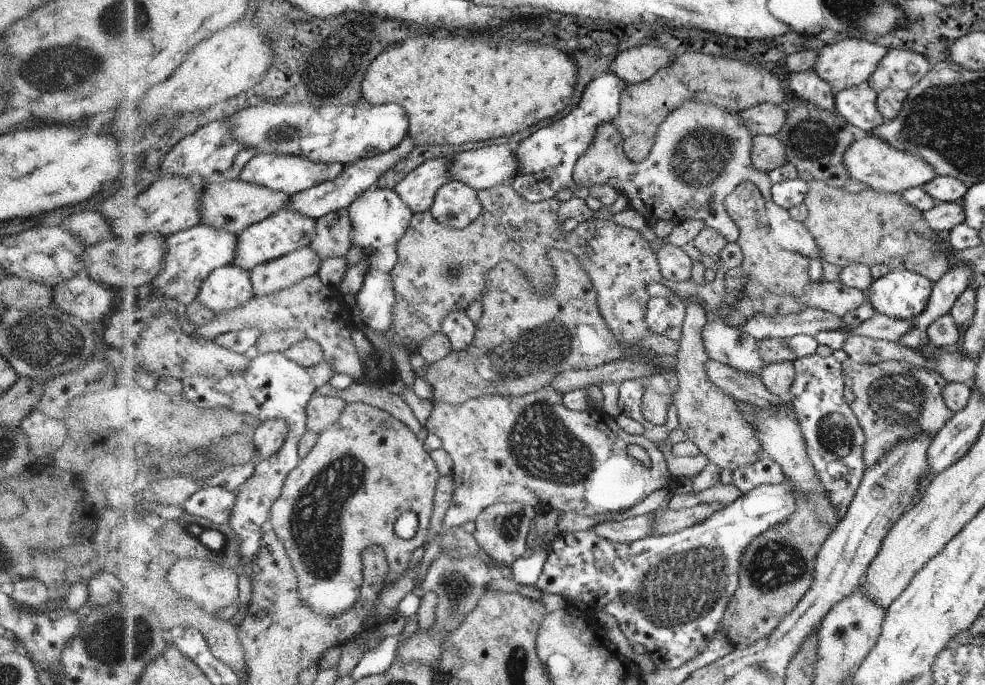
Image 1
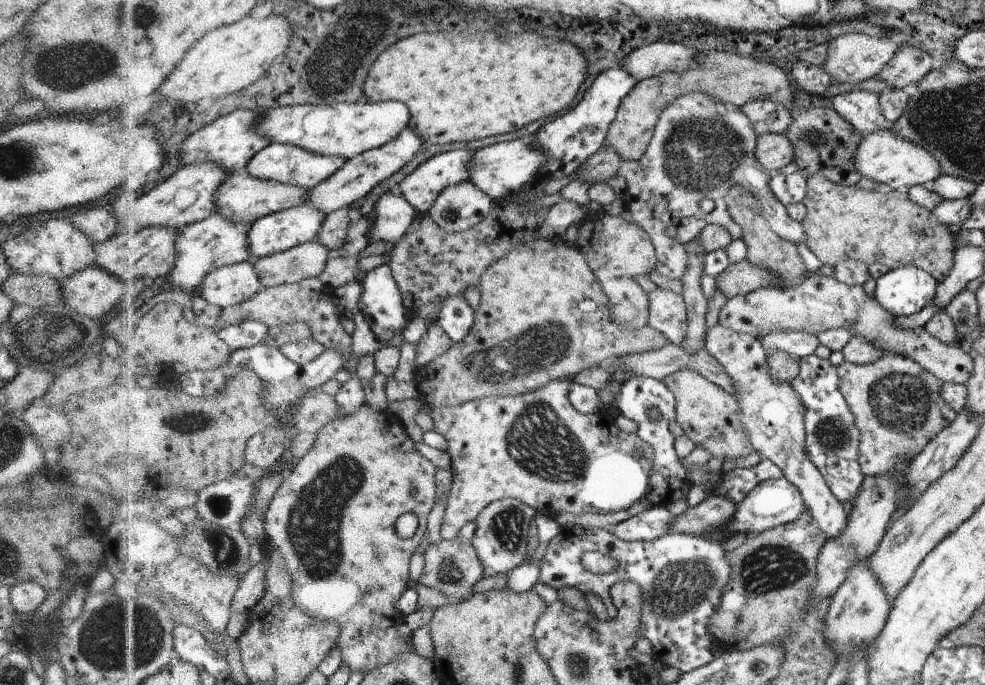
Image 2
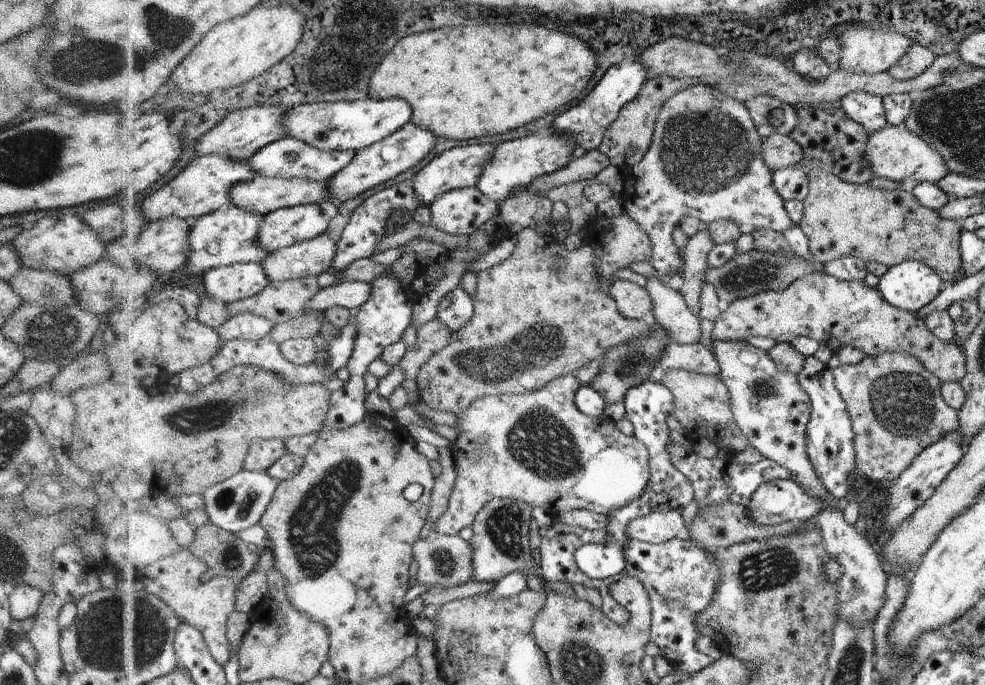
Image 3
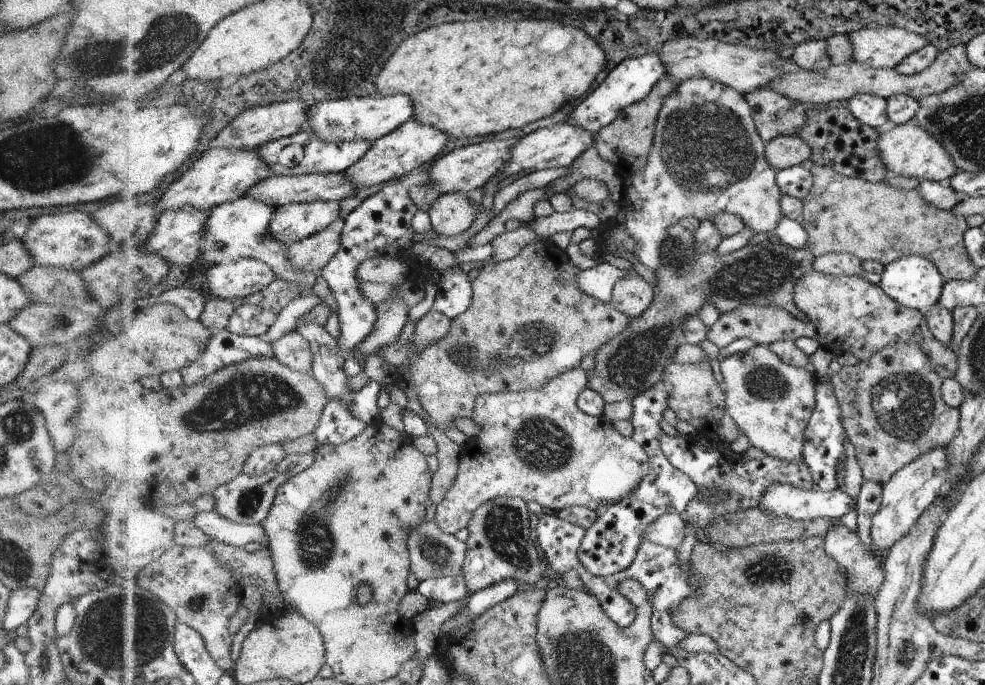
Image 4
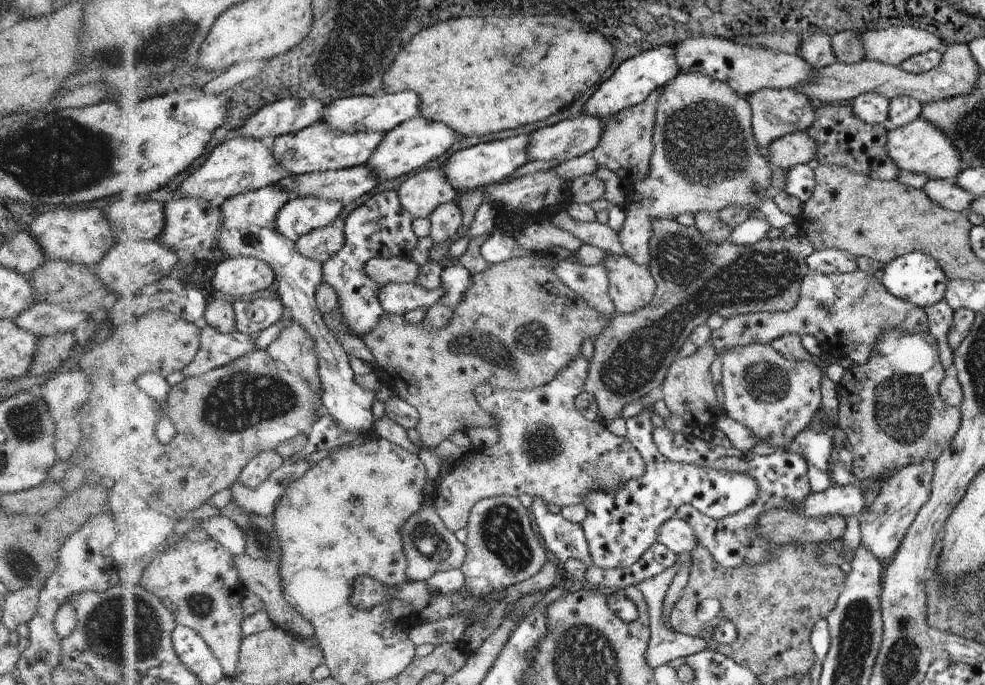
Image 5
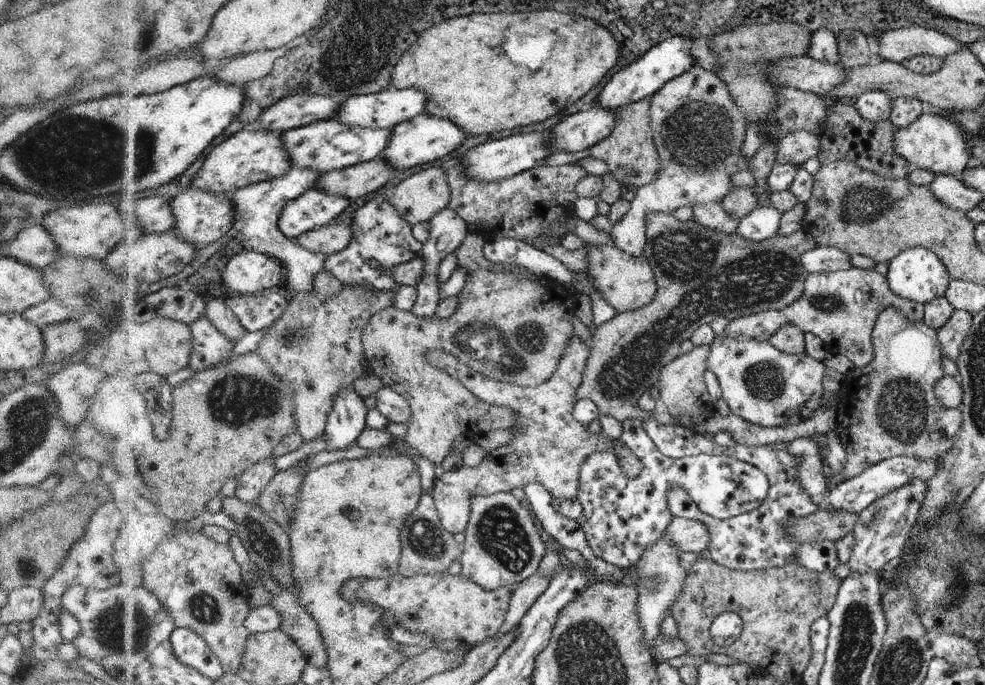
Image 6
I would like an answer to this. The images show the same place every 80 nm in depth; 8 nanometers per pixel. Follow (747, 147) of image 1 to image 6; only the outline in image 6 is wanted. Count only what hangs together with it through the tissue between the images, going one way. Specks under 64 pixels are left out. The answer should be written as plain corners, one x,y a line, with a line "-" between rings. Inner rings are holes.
695,66
691,71
684,72
683,75
678,76
673,79
665,87
660,88
659,92
650,97
650,128
653,134
653,143
660,154
660,170
656,174
656,178
650,184
638,187
636,189
636,196
634,200
630,201
630,210
622,216
622,218
616,222
610,230
610,236
616,244
617,248
623,249
624,253
631,256
643,257
642,252
644,251
644,244
646,243
646,219
648,216
654,213
674,213
680,206
690,206
694,207
694,204
700,204
700,206
706,206
706,204
712,204
712,202
721,202
724,199
727,191
732,187
732,182
730,182
730,176
740,172
740,170
748,171
748,162
750,158
746,158
742,154
742,144
744,144
744,138
747,131
747,117
744,116
744,112
735,104
734,98
731,97
731,92
727,88
727,84
724,84
723,80
720,80
719,76
714,73
704,70
704,68
699,68

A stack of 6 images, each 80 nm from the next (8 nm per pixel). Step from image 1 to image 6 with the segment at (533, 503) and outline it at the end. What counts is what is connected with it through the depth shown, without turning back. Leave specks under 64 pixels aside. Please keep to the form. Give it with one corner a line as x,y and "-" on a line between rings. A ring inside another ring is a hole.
573,335
555,375
548,383
532,387
512,385
510,382
496,381
494,378
483,376
446,349
429,349
426,352
426,360
431,365
456,376
456,379
460,380
465,388
470,389
479,400
496,406
506,406
518,414
513,426
514,438
507,446
496,448
488,454
489,458
482,460
474,468
463,466
435,478
432,497
442,528
446,532
455,535
465,530
470,523
475,498
484,498
500,492
510,493
510,490
524,489
526,484
532,482
542,484
550,497
556,500
576,499
579,495
579,480
582,478
582,462
587,463
596,452
614,448
620,460
618,464
628,478
635,478
642,472
642,464
630,448
618,444
618,440
610,440
608,436
592,434
587,426
575,420
574,409
578,400
578,389
582,386
583,373
590,357
591,352
586,342

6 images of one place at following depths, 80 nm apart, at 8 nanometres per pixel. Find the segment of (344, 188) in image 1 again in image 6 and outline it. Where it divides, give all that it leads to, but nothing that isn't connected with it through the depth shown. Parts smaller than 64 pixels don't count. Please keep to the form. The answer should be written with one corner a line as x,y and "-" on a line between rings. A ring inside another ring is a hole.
425,112
392,129
388,148
384,148
380,157
383,160
391,161
397,172
410,170
414,166
444,158
444,156
458,149
466,138
469,138
469,135
463,129
460,129
454,121
432,116
431,113

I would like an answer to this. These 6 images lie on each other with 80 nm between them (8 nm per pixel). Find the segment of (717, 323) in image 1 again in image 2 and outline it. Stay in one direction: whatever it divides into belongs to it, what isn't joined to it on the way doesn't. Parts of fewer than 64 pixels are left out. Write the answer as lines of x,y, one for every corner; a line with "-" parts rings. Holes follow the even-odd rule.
722,327
707,330
705,348
714,354
734,384
734,396
740,406
740,422
748,434
749,442
762,459
774,462
803,494
808,512
827,540
842,536
848,528
848,507
840,503
827,485
826,478
810,460
806,444
807,409
803,398
790,382
774,380
771,374
770,353
762,340
726,331

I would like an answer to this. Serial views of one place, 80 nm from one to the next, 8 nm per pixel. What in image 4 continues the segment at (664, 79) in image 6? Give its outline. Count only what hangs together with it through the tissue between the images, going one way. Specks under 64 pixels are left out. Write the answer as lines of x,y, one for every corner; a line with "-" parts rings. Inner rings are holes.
658,52
656,56
652,53
652,56
648,54
648,56
640,56
640,58
628,58
628,60
624,60
624,64
620,64
620,68
614,68
606,76
604,82
594,92
590,92
577,108
574,108
568,122
579,125
580,128
588,128
588,132
595,133
595,140
597,140
599,133
608,127
608,124
615,123
624,108
644,100
647,95
651,94
655,84
668,76
667,64

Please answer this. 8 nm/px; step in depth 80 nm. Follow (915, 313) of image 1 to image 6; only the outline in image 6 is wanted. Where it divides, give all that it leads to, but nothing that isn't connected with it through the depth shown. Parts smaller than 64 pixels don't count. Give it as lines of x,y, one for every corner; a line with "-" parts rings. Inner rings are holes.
922,246
900,252
900,255
889,263
887,278
892,292
922,305
932,303
932,300
940,299
940,296
945,296
952,280
942,258
931,249

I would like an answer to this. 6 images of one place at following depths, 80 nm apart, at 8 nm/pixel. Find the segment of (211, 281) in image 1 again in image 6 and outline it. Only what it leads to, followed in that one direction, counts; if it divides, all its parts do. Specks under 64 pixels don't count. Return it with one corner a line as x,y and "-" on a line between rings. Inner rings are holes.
244,250
241,254
236,255
223,264
223,281
222,283
240,294
258,295
266,292
271,288
276,288
282,283
282,278
287,277
287,269
282,260
278,260
276,256
264,254
264,252
255,252
252,250

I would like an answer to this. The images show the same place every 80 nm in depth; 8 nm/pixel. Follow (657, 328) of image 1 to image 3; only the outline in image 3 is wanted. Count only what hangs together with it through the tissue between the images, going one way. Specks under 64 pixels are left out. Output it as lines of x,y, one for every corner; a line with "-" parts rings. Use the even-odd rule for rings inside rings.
656,276
646,277
646,289
652,300
652,311
649,320
658,324
668,334
673,335
683,343
700,343
701,319
693,311
684,311
684,298
676,290
668,288
665,279

